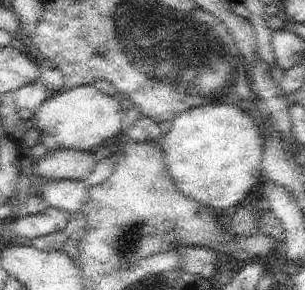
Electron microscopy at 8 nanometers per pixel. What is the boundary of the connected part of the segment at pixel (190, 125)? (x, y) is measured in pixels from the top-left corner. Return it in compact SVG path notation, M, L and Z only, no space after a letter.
M209 102L181 112L173 122L161 144L167 172L177 190L211 208L235 208L247 192L263 182L263 154L265 138L249 114L237 106L223 102Z

